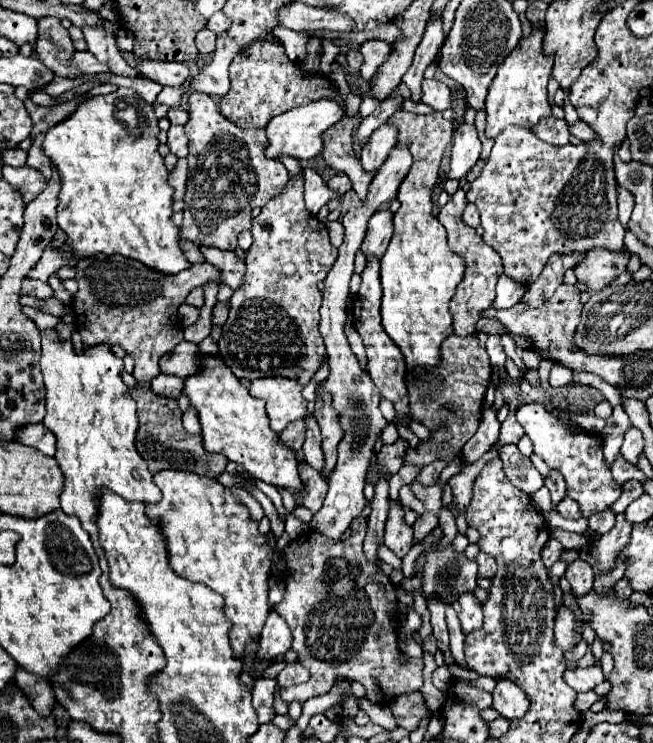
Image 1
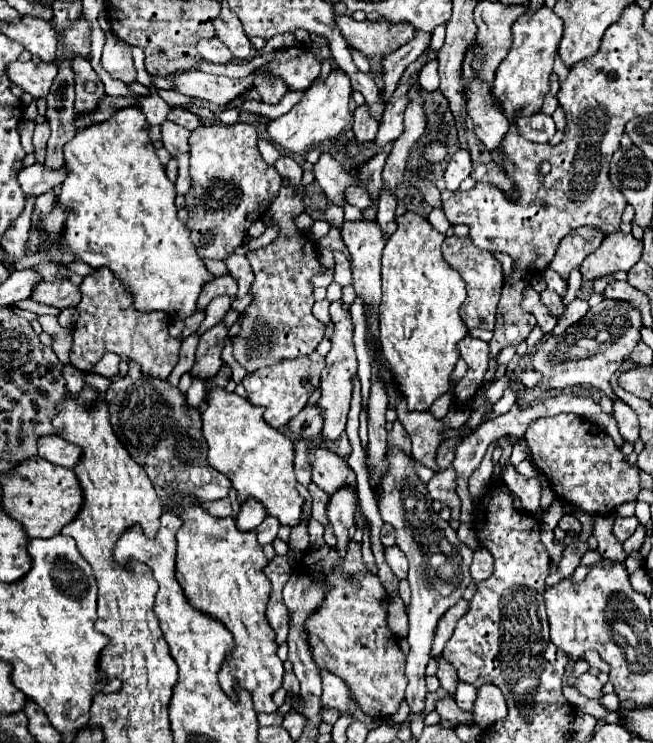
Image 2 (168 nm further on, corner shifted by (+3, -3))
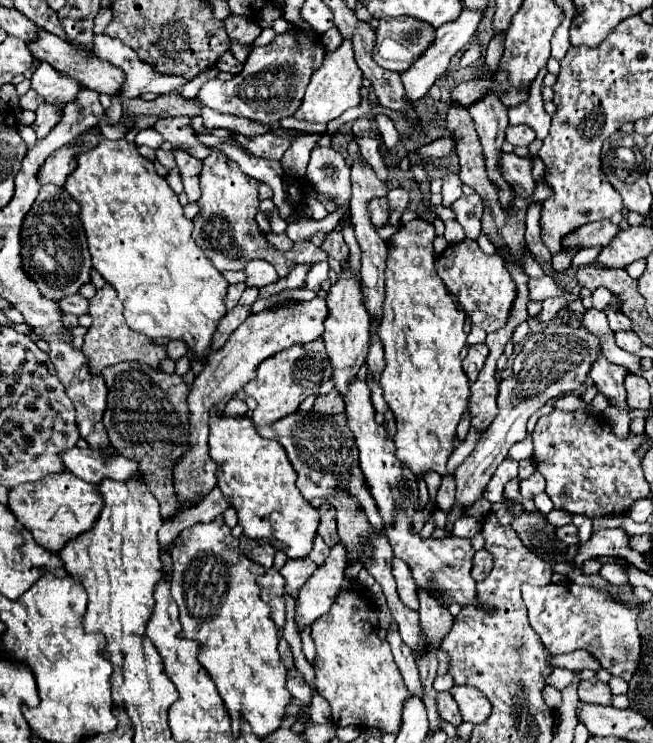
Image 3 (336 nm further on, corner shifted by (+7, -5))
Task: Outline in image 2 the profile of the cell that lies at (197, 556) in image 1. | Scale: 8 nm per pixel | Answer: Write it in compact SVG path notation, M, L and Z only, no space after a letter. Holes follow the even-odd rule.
M195 497L179 499L179 507L173 511L181 513L183 525L177 531L177 581L183 587L187 601L193 609L219 619L231 633L235 647L225 657L219 669L221 689L237 701L237 687L251 693L257 713L275 713L279 707L273 703L273 693L283 681L283 661L277 657L277 643L273 629L265 617L269 601L269 579L263 575L267 557L257 541L255 531L241 533L231 517L217 519L197 507Z

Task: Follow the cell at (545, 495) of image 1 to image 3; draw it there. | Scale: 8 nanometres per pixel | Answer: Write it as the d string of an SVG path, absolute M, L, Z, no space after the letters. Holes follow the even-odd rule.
M542 492L535 496L533 500L536 508L544 515L547 515L554 508L551 499L545 492Z

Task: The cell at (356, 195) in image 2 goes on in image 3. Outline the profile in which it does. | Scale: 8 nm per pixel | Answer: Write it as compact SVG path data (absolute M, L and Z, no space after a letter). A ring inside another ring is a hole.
M371 199L367 203L367 209L369 209L369 215L371 215L371 221L373 225L385 225L387 223L387 217L389 217L389 207L387 207L387 201L385 199Z

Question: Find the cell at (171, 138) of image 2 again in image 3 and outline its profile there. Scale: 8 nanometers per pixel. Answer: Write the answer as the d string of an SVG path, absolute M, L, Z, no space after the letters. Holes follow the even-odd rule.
M165 117L159 119L153 129L163 135L165 141L173 145L173 149L183 149L183 151L197 151L199 143L195 139L195 133L189 125L189 117Z

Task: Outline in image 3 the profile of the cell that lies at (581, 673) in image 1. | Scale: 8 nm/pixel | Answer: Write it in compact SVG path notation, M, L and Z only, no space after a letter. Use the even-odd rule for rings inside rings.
M581 681L579 683L579 699L585 703L611 705L611 691L607 683L601 681Z

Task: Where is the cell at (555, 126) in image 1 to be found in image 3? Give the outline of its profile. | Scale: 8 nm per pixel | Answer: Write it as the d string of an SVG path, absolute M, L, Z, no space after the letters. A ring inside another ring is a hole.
M515 125L515 127L507 127L507 137L505 137L511 145L519 145L519 147L529 147L535 141L535 131L529 125Z

